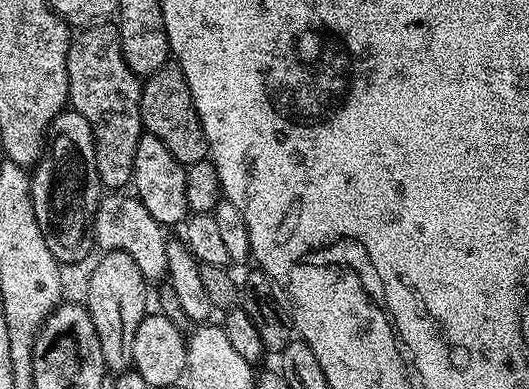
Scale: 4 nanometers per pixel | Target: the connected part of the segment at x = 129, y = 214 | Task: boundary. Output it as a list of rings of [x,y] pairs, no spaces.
[[[106,194],[98,202],[98,209],[94,215],[94,238],[99,249],[107,252],[123,252],[132,258],[132,262],[136,262],[136,266],[142,271],[142,277],[147,282],[154,280],[162,280],[166,275],[166,242],[167,233],[164,234],[163,225],[156,222],[156,218],[152,218],[152,214],[148,214],[148,210],[144,210],[144,206],[138,201],[137,195],[122,196],[126,194]]]

